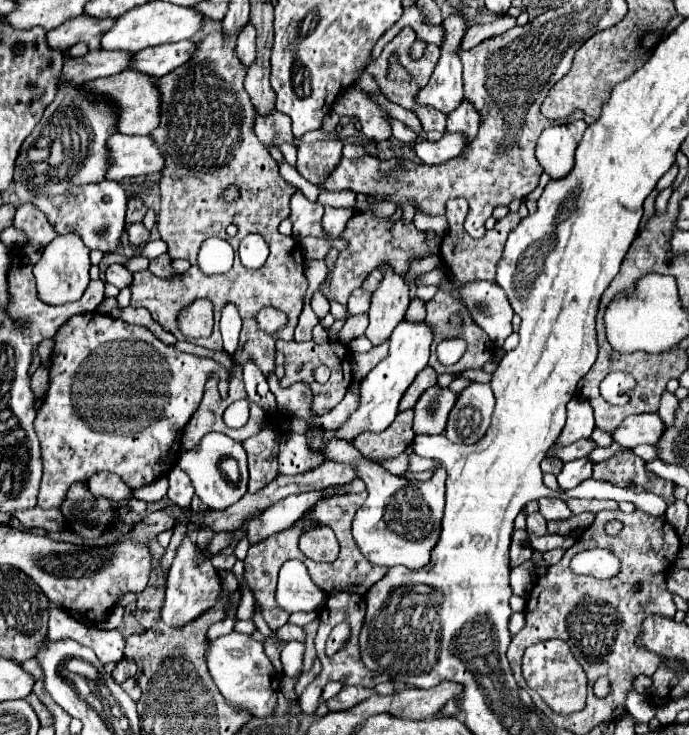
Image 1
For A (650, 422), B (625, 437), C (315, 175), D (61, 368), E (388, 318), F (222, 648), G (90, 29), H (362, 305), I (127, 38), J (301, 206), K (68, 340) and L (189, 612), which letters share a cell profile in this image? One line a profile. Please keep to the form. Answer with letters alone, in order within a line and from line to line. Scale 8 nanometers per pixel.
A B
C
D K
E
F
G
H
I
J
L

